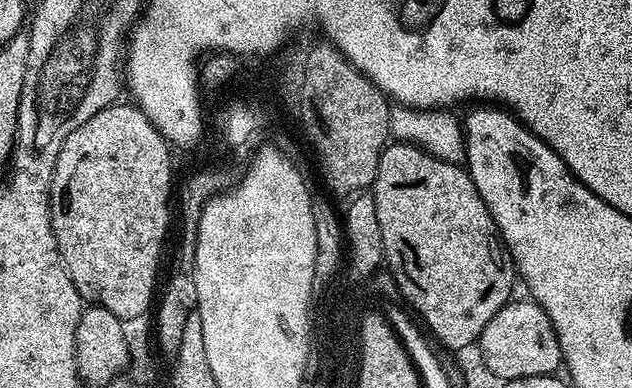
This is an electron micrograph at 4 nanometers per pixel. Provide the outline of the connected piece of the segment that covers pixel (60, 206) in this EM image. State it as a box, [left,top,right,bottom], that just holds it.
[52,101,174,321]

